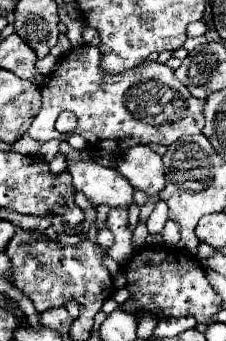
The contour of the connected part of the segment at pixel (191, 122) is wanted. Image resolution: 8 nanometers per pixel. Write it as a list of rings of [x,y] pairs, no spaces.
[[[80,46],[76,56],[60,58],[58,70],[46,78],[42,86],[42,108],[34,118],[28,134],[36,140],[66,140],[66,134],[56,132],[56,116],[70,110],[78,116],[78,126],[72,134],[84,136],[90,144],[112,152],[116,158],[138,144],[172,144],[180,136],[202,132],[202,100],[194,98],[182,86],[174,70],[166,64],[148,62],[140,68],[130,68],[110,76],[100,68],[100,50],[96,46]]]

